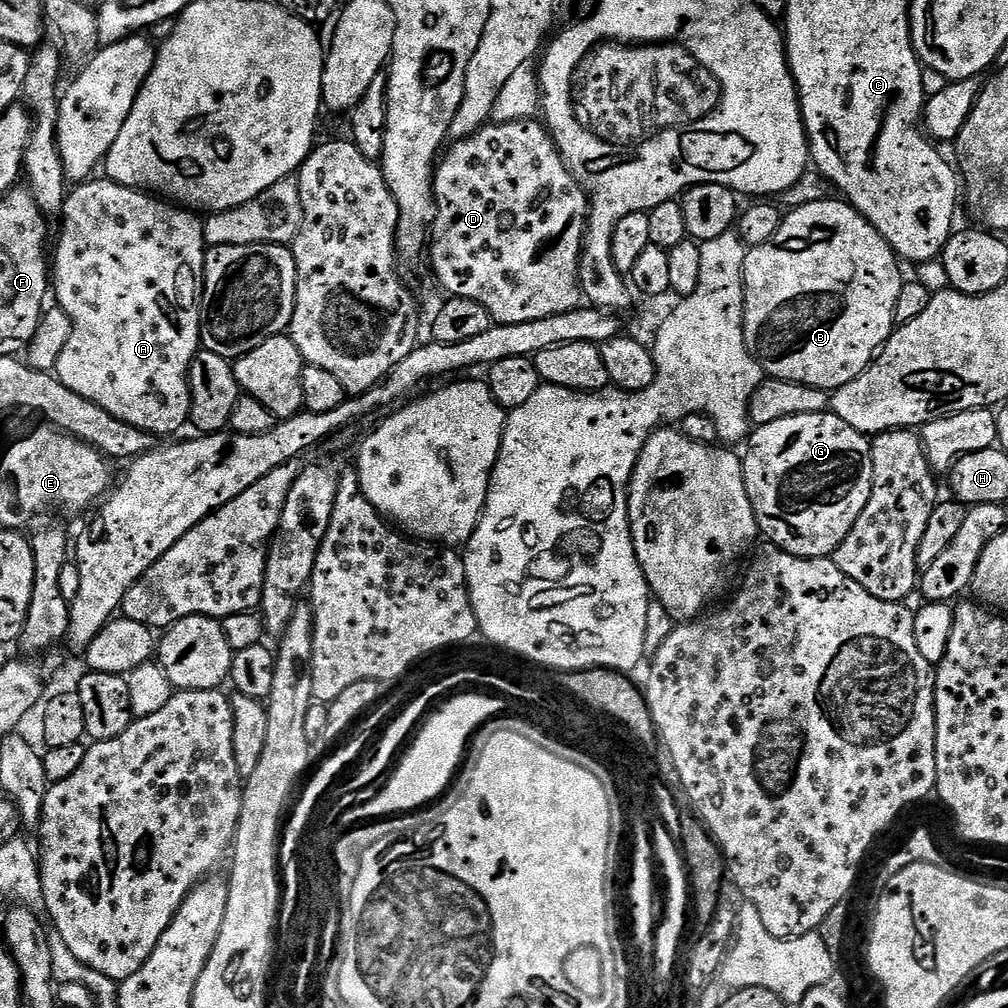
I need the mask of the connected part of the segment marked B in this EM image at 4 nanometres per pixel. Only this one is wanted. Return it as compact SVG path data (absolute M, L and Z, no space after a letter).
M843 199L810 202L789 213L770 242L747 249L744 341L771 379L798 382L831 394L862 375L892 335L892 311L906 276L900 273L901 261L882 234Z

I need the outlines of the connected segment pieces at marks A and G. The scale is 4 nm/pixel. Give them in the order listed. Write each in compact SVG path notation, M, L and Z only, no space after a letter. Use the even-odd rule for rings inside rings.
M89 178L77 183L67 193L64 200L62 219L64 225L60 228L60 237L56 240L56 257L50 260L50 288L54 293L55 303L67 314L72 323L70 338L56 363L54 375L74 394L82 394L90 402L102 406L114 418L126 422L144 432L150 432L157 438L168 436L179 430L183 424L189 423L192 415L192 391L188 385L188 371L192 359L201 351L200 343L200 306L204 298L204 225L191 211L180 206L173 206L155 195L139 188L127 188L116 184L107 178Z
M831 410L815 412L814 414L798 414L790 418L778 418L778 422L770 422L766 426L756 428L747 437L748 453L743 453L744 485L746 494L752 503L752 509L756 515L756 527L762 533L765 541L771 542L783 552L789 552L795 556L802 556L805 560L814 560L817 556L831 557L836 547L850 534L854 522L858 522L858 514L866 510L866 502L870 502L870 490L872 489L872 441L863 436L854 426L846 426L842 418L835 416Z

